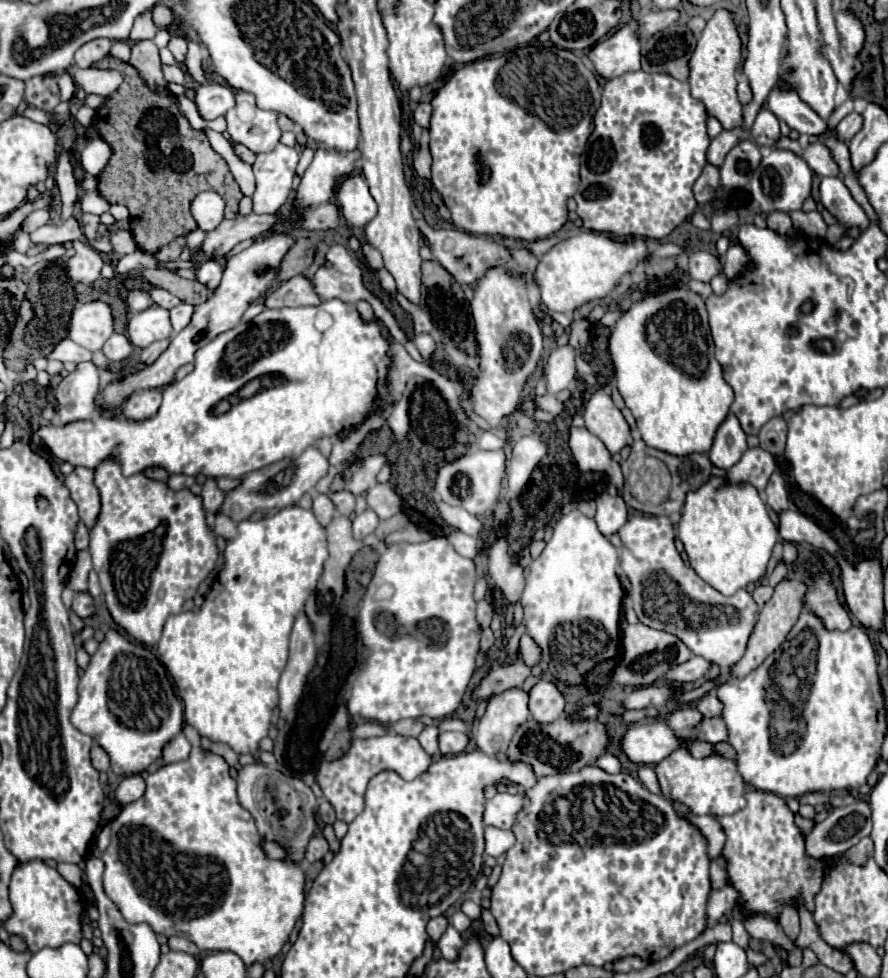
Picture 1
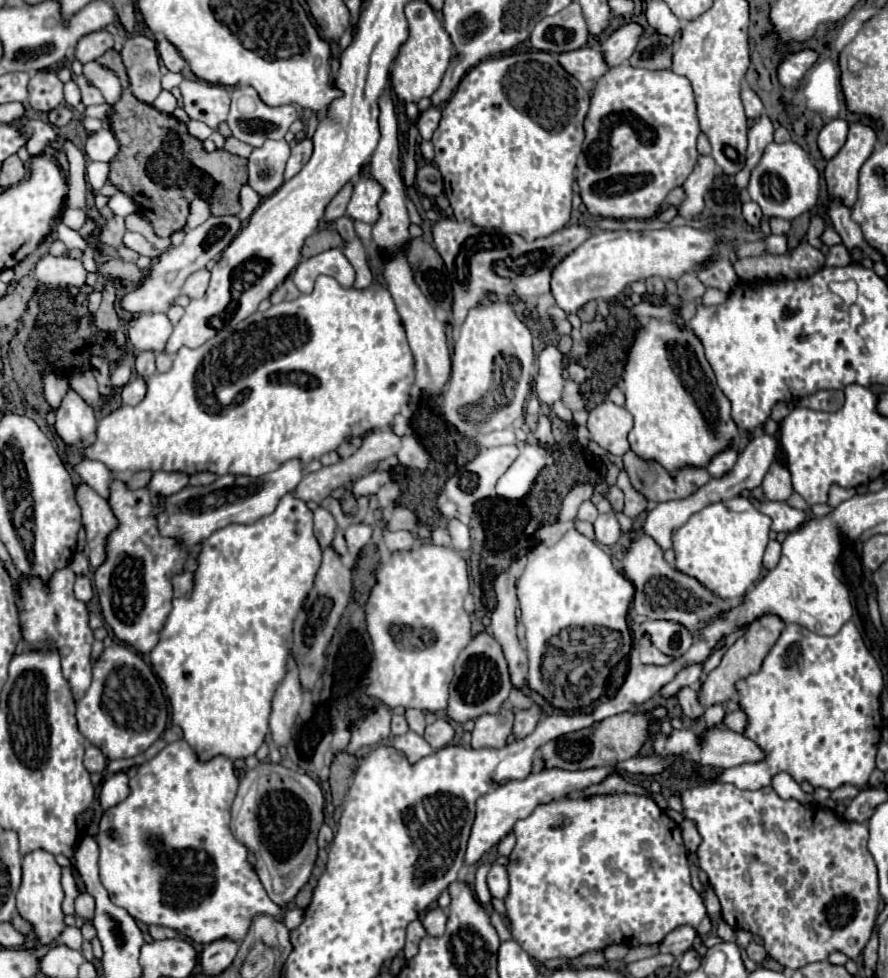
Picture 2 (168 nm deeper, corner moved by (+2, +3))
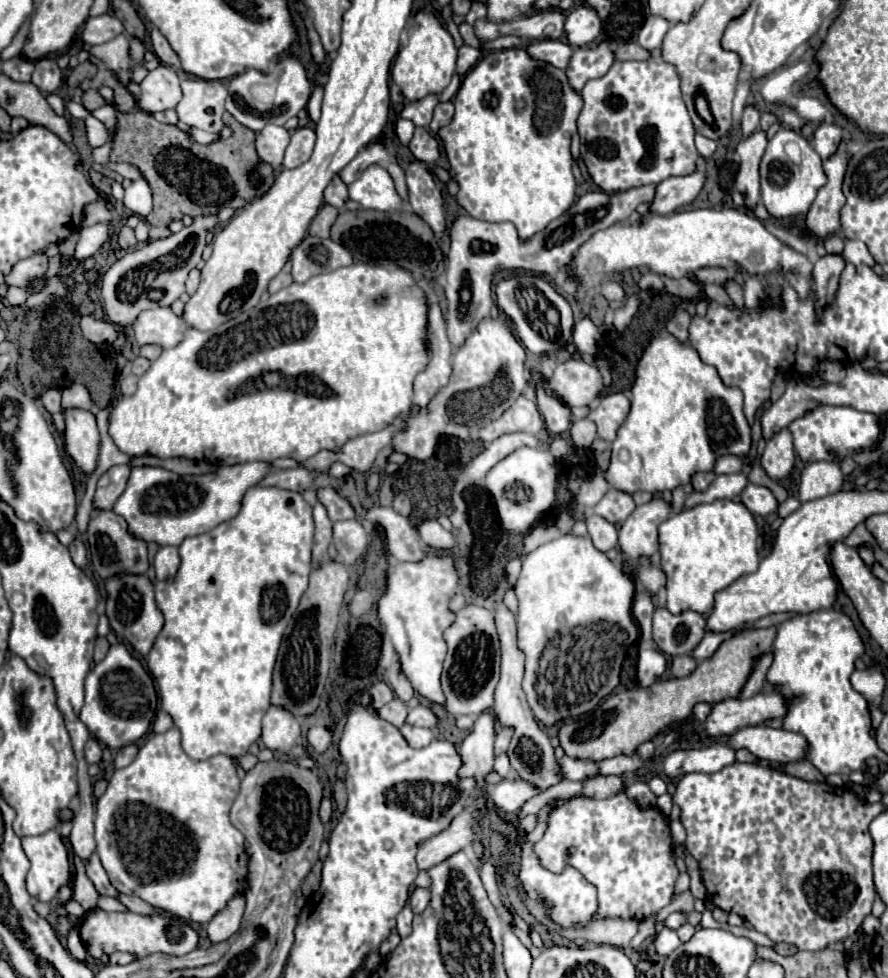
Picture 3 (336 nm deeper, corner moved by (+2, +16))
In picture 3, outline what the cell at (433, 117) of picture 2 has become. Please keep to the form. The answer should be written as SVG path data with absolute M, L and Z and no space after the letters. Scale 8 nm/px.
M449 100L449 102L439 102L439 104L435 106L433 120L431 120L431 124L429 124L431 132L437 132L443 124L447 124L447 122L451 120L451 116L453 116L453 102L451 102L451 100Z

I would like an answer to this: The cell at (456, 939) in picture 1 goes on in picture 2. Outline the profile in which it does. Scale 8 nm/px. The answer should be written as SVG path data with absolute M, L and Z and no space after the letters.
M431 907L427 909L427 913L423 915L421 923L425 927L425 931L433 937L439 937L445 933L445 921L447 921L447 915L439 909L439 907Z

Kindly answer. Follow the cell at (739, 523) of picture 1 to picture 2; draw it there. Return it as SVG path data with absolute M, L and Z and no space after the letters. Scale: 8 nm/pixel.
M735 497L727 503L713 503L695 513L673 533L675 567L695 577L717 597L739 599L761 577L761 559L769 541L769 527L771 519L757 511L749 499Z

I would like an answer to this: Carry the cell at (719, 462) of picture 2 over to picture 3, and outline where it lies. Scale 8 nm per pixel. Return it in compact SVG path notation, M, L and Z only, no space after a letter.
M727 454L727 456L721 456L715 462L713 472L715 474L733 474L733 472L741 472L741 468L743 468L741 458L739 456L733 456L733 454Z

